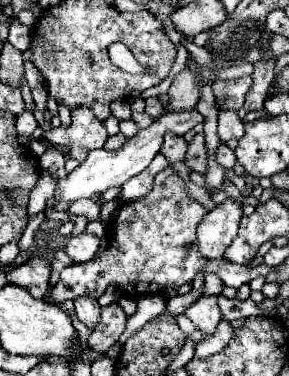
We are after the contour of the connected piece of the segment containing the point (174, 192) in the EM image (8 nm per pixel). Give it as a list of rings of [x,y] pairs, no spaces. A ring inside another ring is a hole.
[[[165,168],[155,176],[153,190],[135,202],[121,204],[117,218],[109,220],[107,246],[97,254],[97,258],[85,264],[71,264],[63,268],[59,282],[47,294],[53,304],[63,304],[65,300],[75,300],[77,296],[99,298],[109,286],[131,298],[143,298],[147,294],[159,294],[167,288],[179,288],[193,282],[197,274],[217,274],[227,286],[239,288],[257,276],[267,276],[269,266],[261,264],[257,268],[239,266],[229,260],[205,260],[197,252],[195,228],[205,218],[207,208],[197,200],[187,196],[183,180],[171,168]]]

